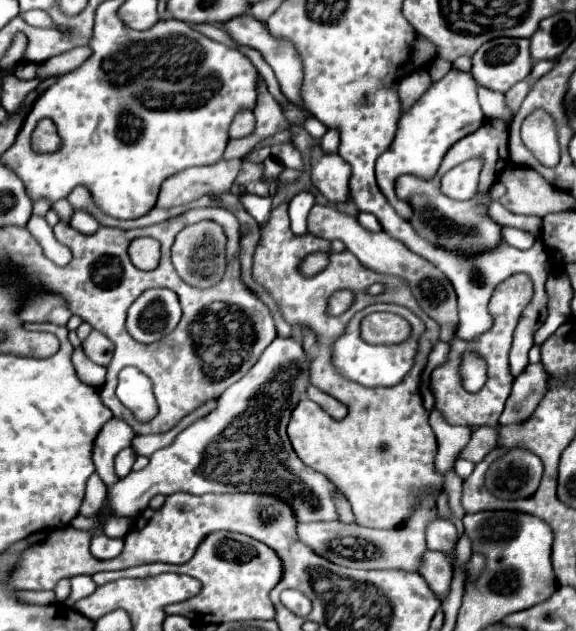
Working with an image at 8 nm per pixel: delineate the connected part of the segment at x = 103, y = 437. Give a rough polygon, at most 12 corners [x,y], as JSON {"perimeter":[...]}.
{"perimeter":[[112,416],[94,440],[92,460],[106,486],[118,482],[114,457],[136,434]]}

